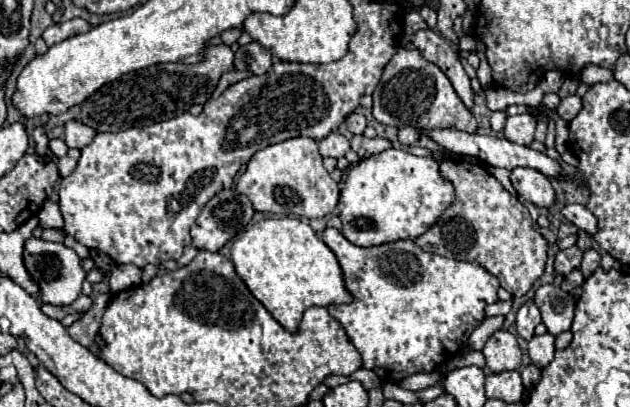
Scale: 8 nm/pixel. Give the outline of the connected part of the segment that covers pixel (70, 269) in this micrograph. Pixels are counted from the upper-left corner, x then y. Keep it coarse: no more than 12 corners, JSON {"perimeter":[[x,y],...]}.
{"perimeter":[[28,238],[24,264],[40,300],[68,306],[86,272],[74,250]]}

